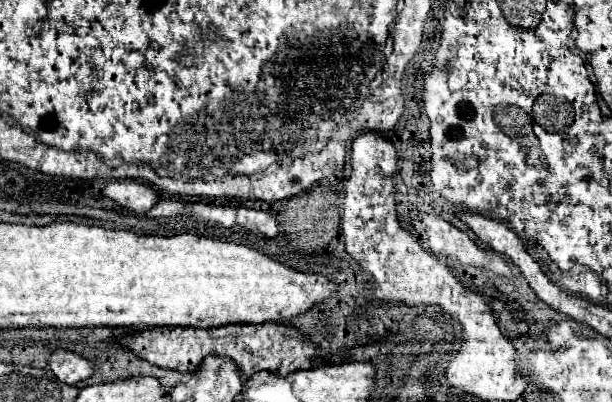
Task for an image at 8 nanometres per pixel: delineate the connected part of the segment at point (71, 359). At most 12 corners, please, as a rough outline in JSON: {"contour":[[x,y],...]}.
{"contour":[[57,349],[49,355],[55,377],[67,385],[95,373],[93,359]]}

